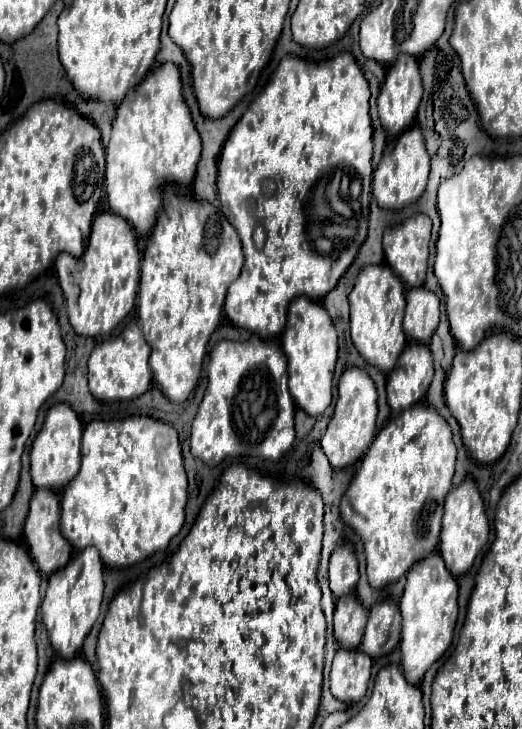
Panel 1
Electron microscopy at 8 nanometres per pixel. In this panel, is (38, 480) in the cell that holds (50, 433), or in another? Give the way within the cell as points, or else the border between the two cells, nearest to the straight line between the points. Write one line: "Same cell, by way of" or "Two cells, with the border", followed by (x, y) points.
Same cell, by way of (39, 456)

